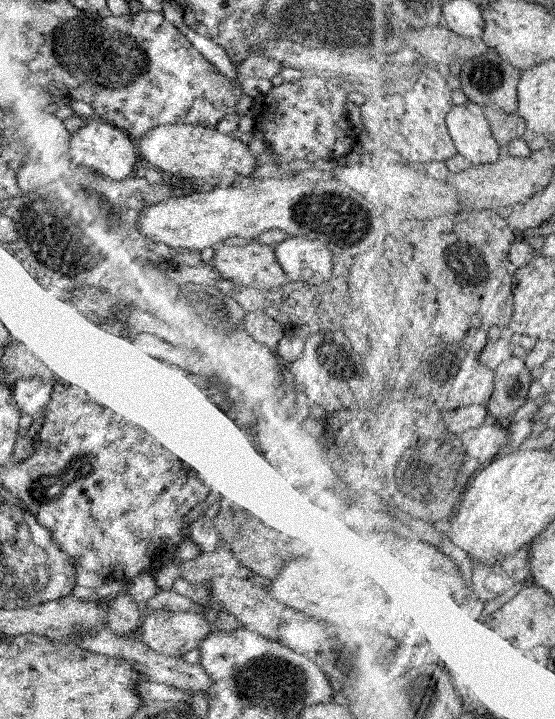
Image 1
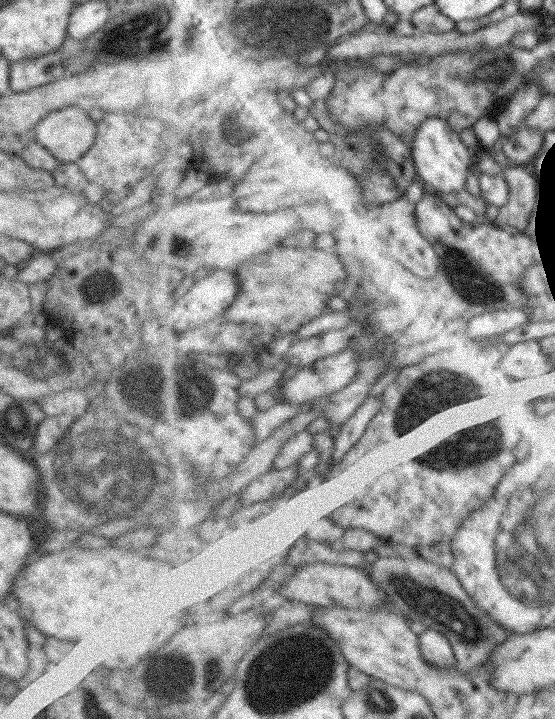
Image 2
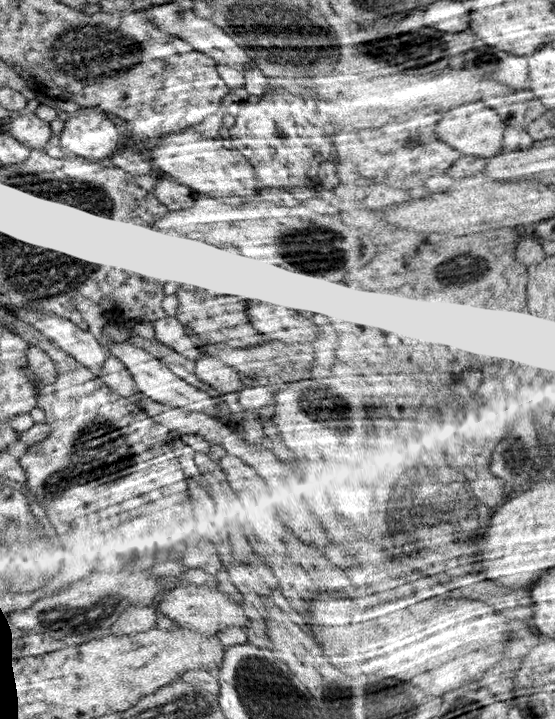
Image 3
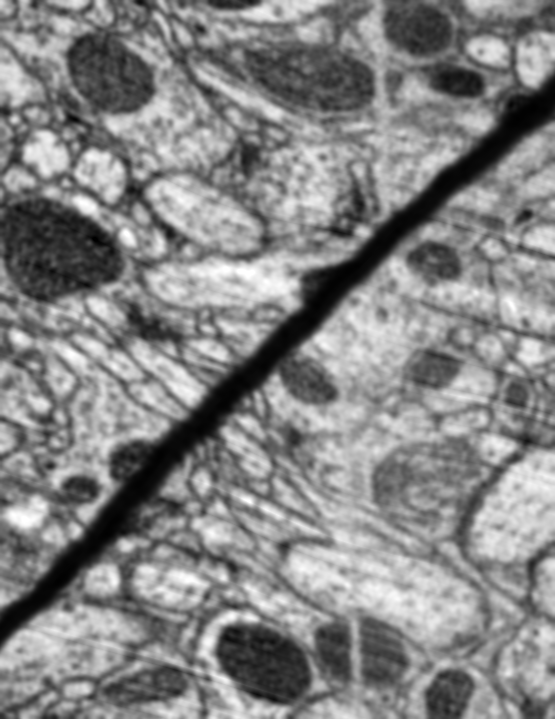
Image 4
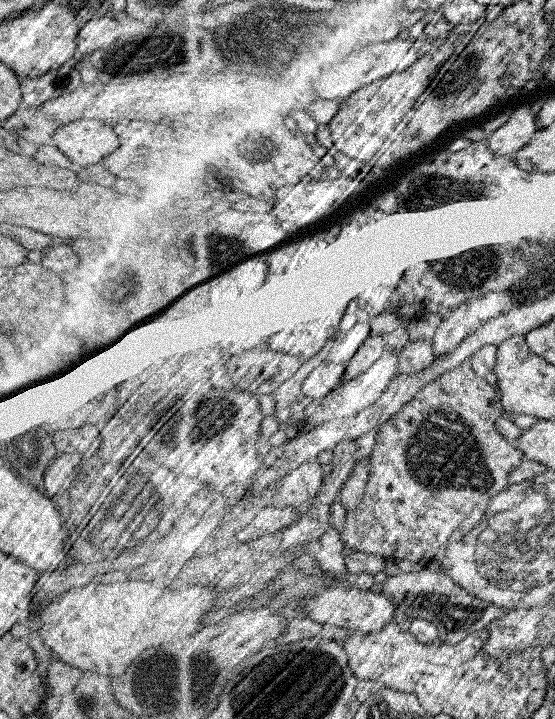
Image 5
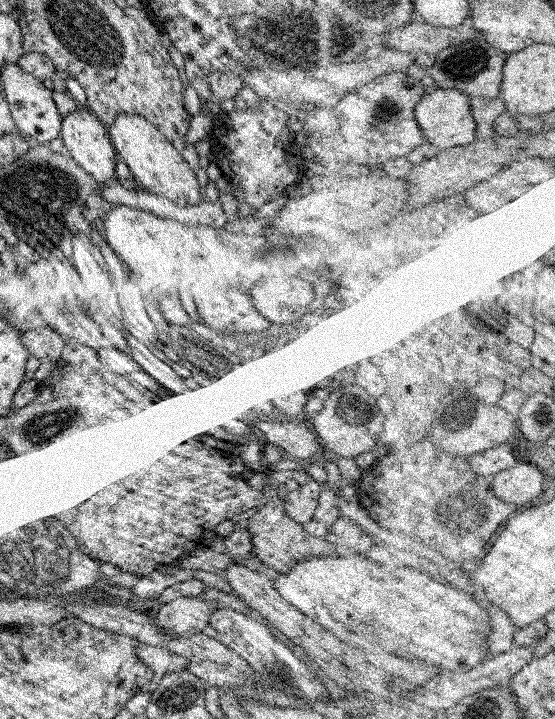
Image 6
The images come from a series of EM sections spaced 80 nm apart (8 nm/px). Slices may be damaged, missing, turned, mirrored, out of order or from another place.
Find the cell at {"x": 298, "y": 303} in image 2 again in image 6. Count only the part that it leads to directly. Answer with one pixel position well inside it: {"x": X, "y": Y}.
{"x": 228, "y": 312}

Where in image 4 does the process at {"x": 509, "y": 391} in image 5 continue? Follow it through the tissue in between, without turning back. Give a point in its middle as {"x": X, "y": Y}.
{"x": 2, "y": 387}

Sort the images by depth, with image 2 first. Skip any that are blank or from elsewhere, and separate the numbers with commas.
2, 5, 3, 4, 1, 6

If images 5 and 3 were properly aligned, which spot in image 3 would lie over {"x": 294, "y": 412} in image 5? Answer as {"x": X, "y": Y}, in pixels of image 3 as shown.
{"x": 243, "y": 406}

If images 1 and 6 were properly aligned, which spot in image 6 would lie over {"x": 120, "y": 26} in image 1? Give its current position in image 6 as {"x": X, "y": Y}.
{"x": 102, "y": 7}

